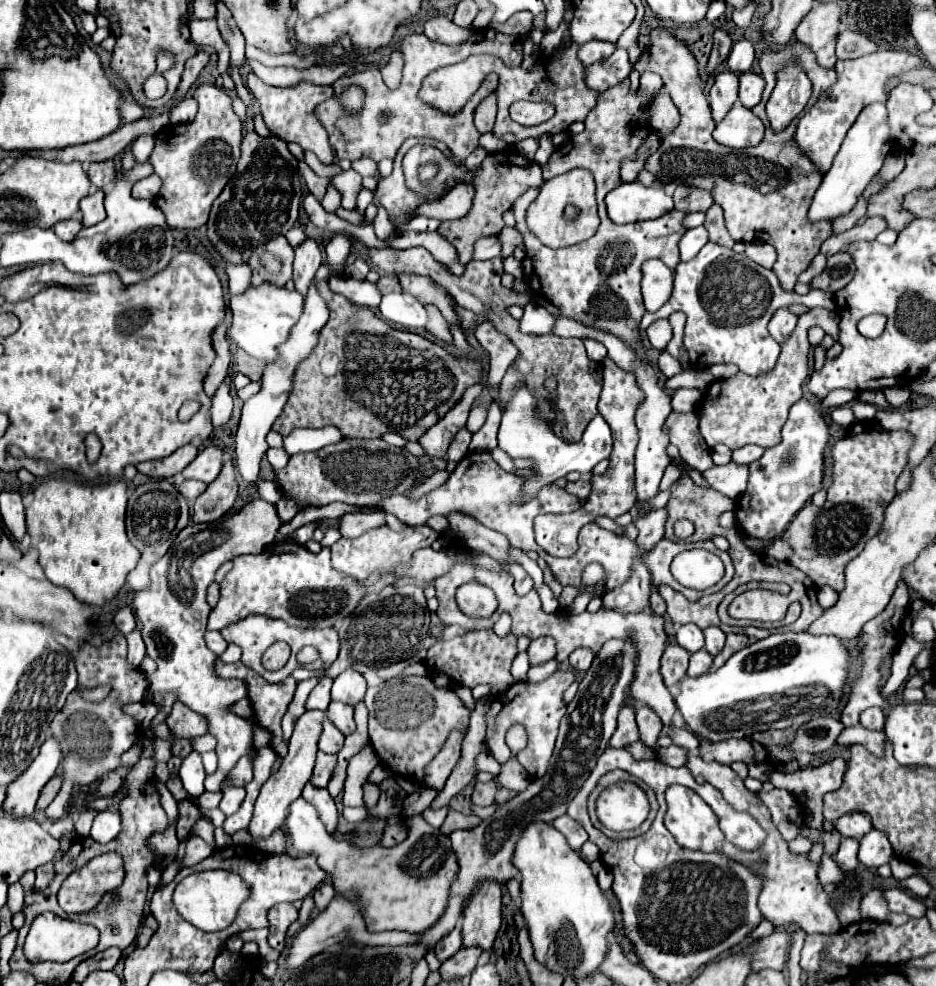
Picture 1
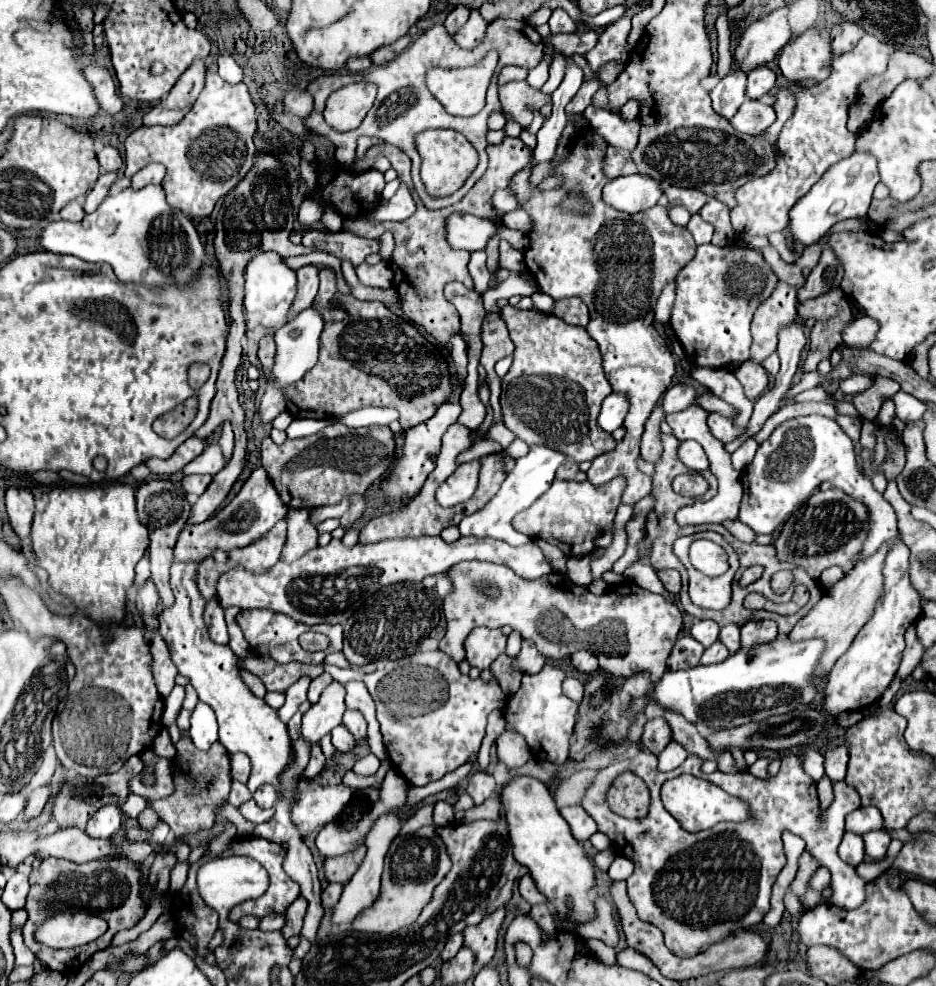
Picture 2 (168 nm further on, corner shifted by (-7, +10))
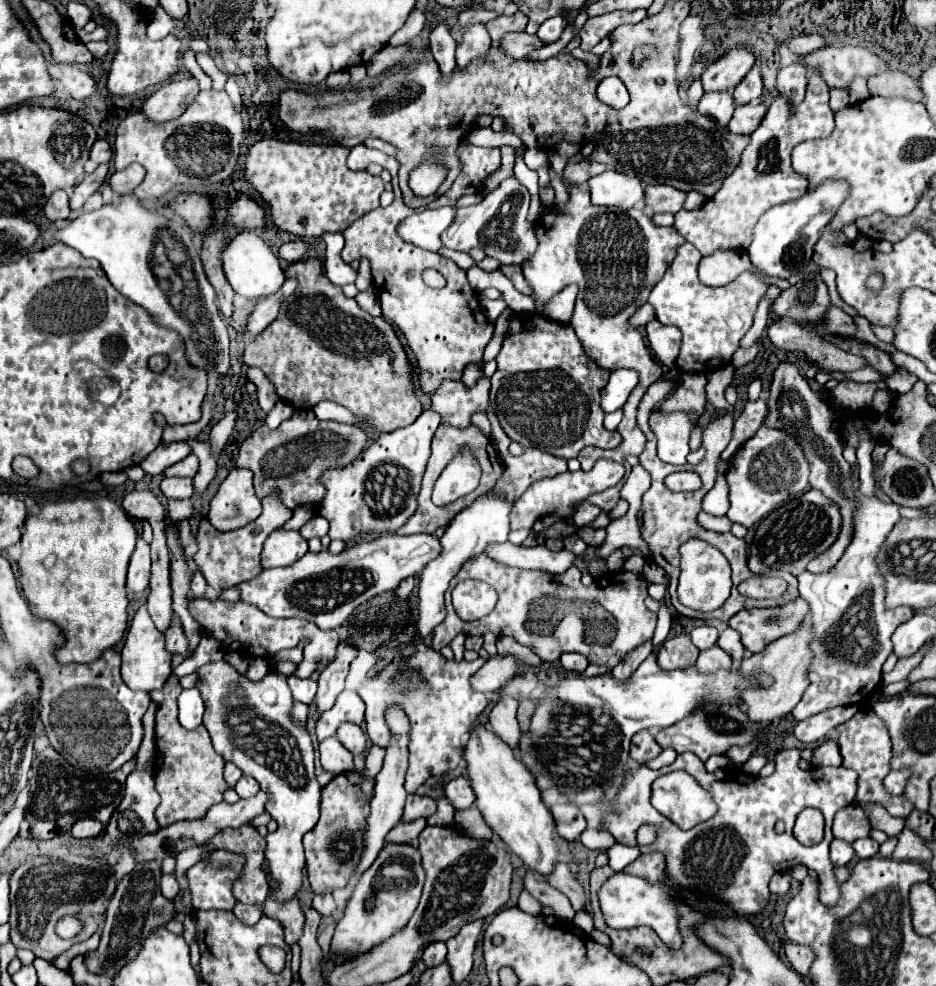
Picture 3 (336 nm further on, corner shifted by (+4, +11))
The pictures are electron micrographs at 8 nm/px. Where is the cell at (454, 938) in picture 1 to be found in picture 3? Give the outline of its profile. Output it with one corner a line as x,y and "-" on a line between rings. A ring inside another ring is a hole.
433,942
425,948
423,952
423,962
427,968
433,968
433,966
439,966
445,962
445,954
447,954
447,946
445,942

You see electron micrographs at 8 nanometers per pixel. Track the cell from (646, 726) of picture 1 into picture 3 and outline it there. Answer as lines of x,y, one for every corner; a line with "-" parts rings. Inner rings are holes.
641,730
633,736
631,740
631,758
637,760
639,764
645,764
653,758
657,758
661,754
661,746
655,742
655,738
651,736
649,730

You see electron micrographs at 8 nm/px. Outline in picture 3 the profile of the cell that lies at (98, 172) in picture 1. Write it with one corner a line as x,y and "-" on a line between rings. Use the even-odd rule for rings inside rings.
97,140
91,148
91,160
97,162
97,164
103,164
103,162
109,162
111,160
111,146
107,140

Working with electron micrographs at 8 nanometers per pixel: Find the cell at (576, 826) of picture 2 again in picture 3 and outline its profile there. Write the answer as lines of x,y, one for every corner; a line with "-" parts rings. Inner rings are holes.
565,802
565,804
555,804
551,808
551,814
557,822
557,834
565,840
577,840
581,836
581,832
585,830
585,816
581,814
581,810
571,804
571,802

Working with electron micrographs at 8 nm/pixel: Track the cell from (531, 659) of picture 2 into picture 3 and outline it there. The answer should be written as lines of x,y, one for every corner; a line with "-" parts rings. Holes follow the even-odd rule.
497,654
489,658
481,666
481,670
477,670
477,674
473,674
471,686
481,694
491,694
499,690
503,684
507,684
507,680
511,680
515,674
517,674
517,660
513,656

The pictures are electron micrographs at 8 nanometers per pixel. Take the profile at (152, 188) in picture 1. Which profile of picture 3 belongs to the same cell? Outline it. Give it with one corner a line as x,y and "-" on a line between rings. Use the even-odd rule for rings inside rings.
131,164
121,172
115,172
109,178
109,186
117,192
117,194
129,194
135,190
137,184
141,184
145,178
145,168
141,164

